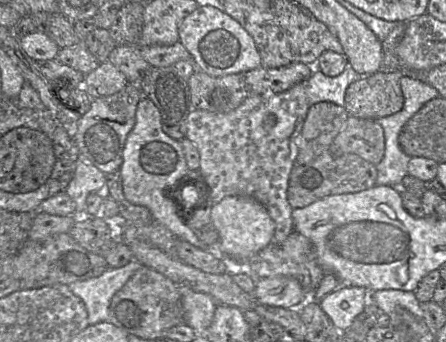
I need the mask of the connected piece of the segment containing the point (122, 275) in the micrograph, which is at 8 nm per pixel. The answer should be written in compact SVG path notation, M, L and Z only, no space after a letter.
M132 259L120 268L108 268L102 275L67 285L79 297L87 310L88 323L94 325L108 322L112 297L143 265Z

